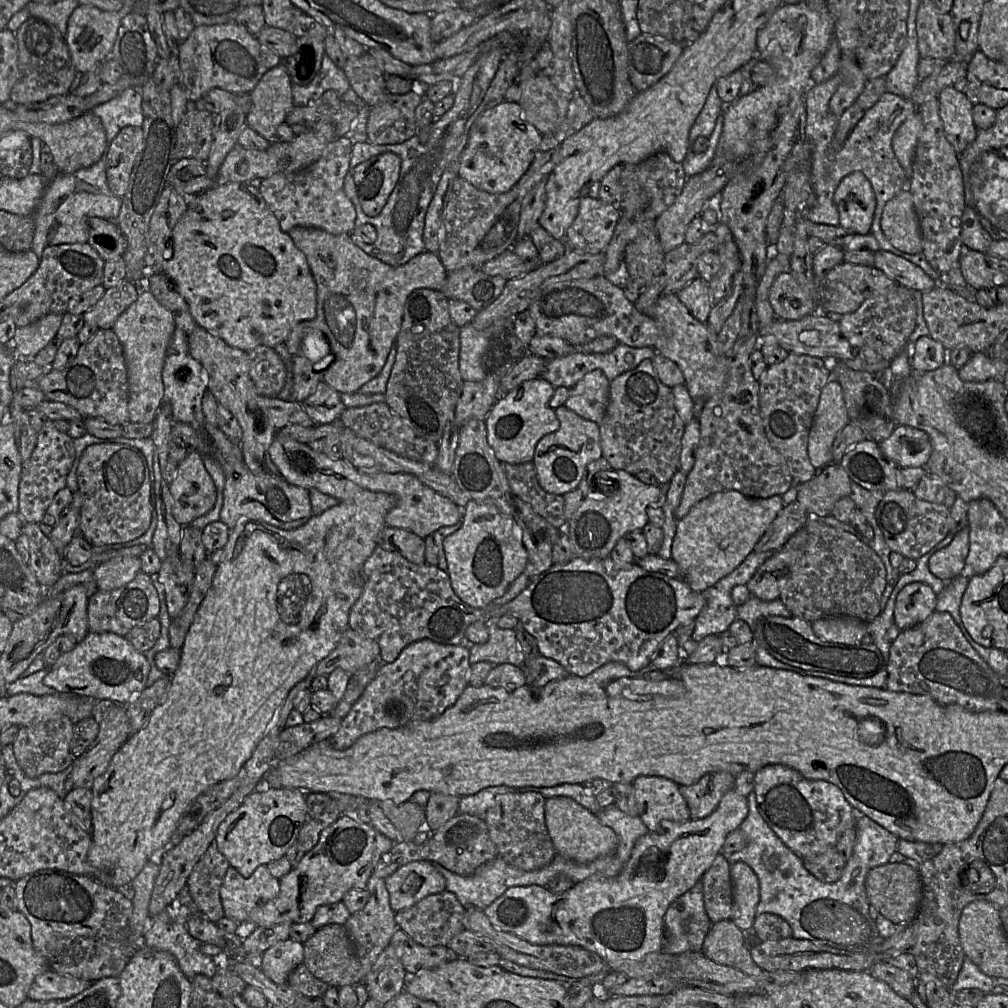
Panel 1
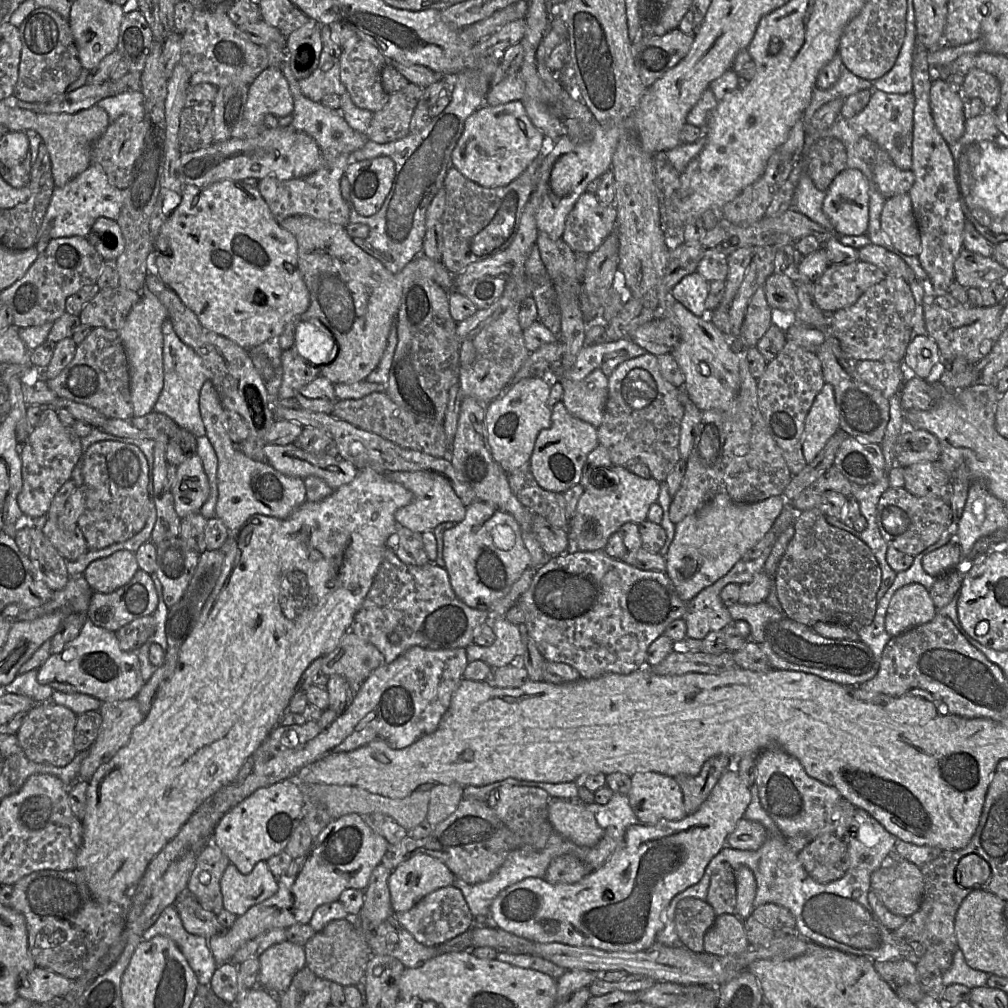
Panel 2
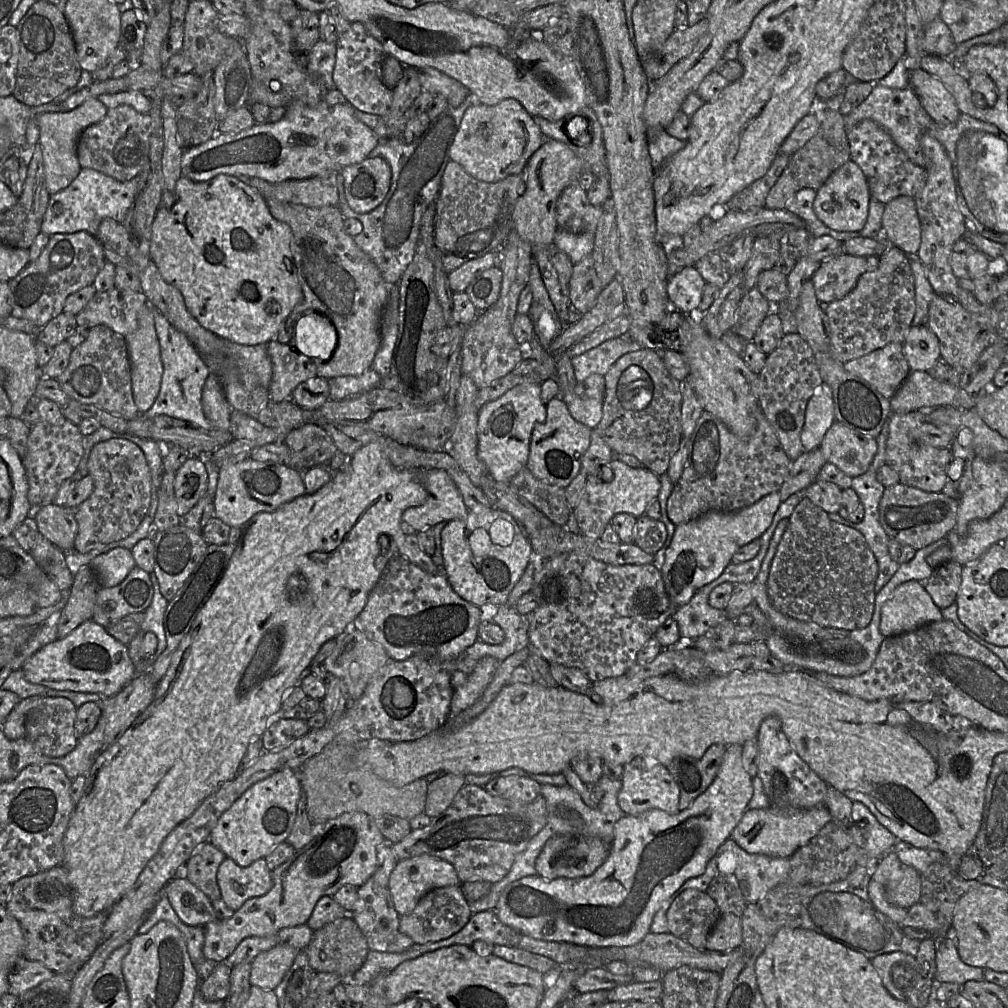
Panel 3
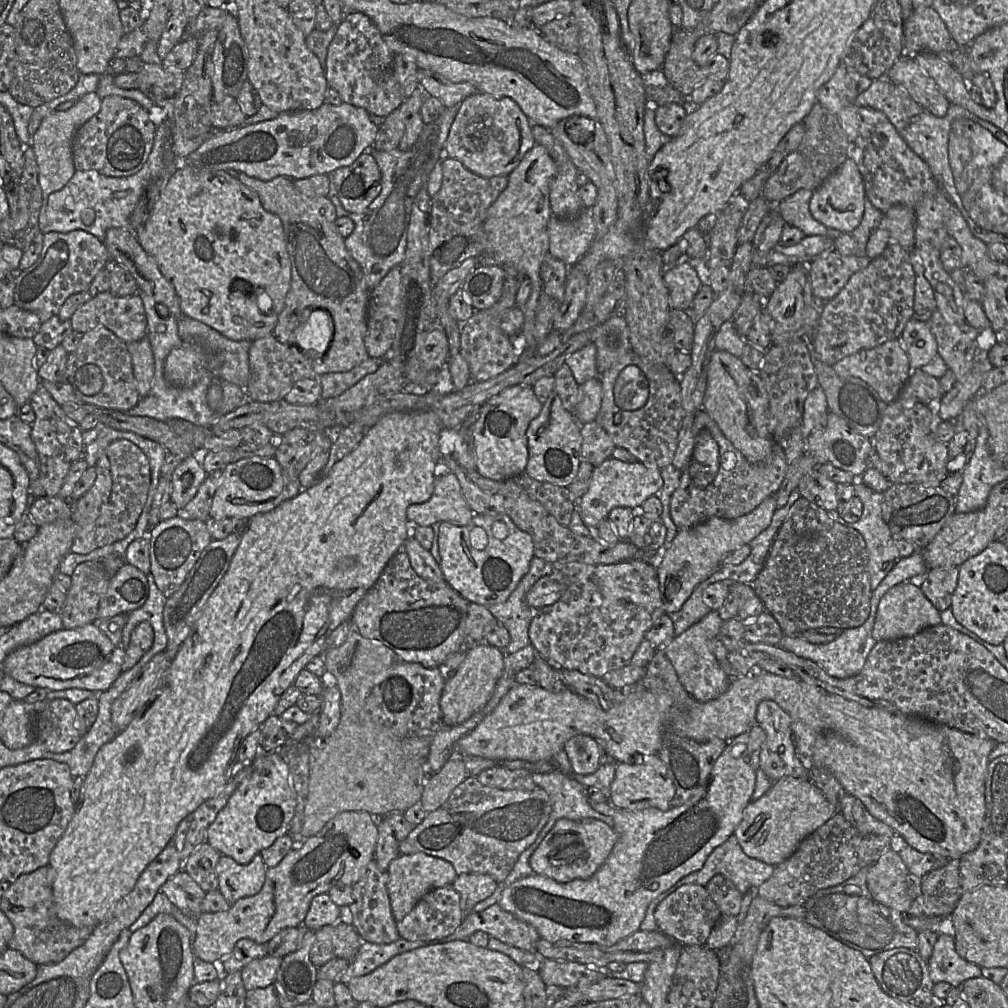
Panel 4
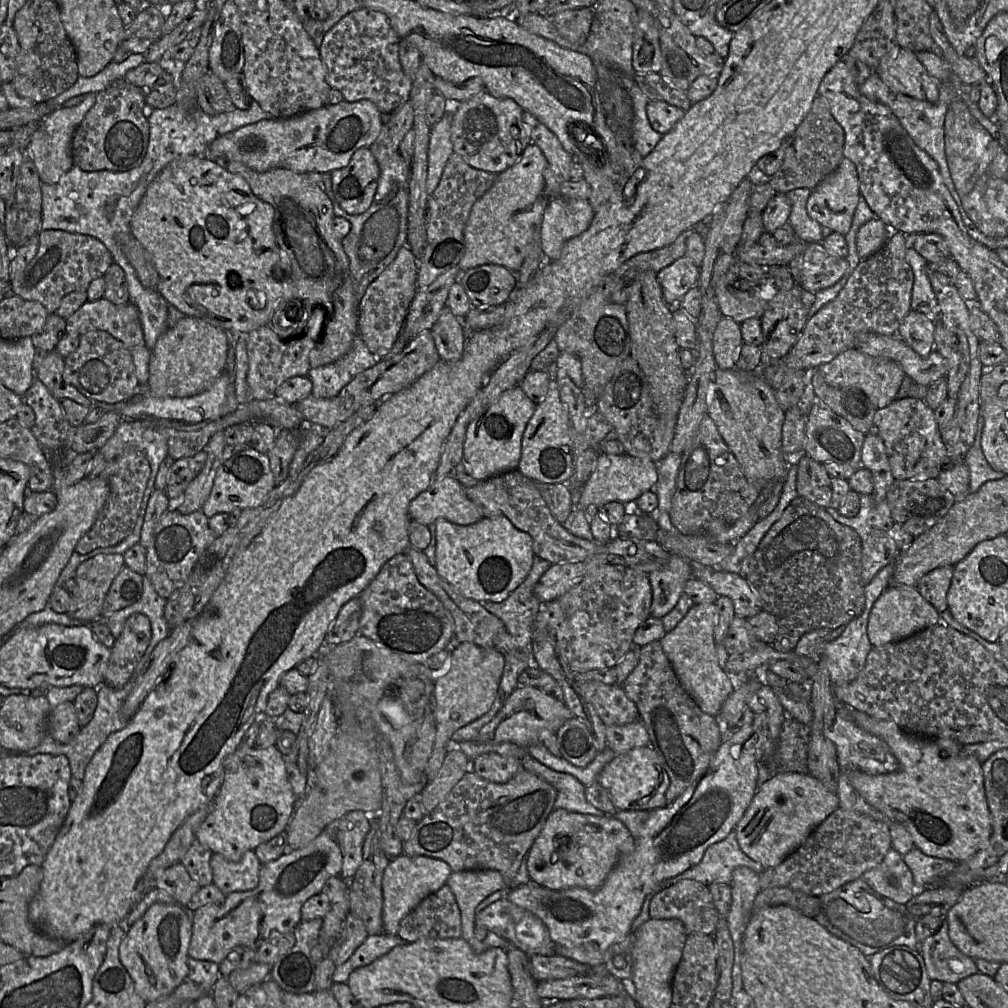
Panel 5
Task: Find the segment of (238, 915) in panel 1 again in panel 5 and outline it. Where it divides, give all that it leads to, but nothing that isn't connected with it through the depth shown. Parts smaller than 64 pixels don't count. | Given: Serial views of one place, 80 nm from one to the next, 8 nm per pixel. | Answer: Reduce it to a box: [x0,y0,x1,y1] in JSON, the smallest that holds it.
[210,850,261,895]

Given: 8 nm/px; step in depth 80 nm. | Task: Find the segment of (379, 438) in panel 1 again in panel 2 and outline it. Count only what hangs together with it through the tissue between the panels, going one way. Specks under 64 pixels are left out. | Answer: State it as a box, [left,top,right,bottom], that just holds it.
[331,392,451,461]

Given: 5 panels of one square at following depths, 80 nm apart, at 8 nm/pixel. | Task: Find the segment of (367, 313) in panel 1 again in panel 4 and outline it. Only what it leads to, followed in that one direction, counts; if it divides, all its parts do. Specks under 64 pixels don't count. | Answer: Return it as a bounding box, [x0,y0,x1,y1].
[226,171,371,376]

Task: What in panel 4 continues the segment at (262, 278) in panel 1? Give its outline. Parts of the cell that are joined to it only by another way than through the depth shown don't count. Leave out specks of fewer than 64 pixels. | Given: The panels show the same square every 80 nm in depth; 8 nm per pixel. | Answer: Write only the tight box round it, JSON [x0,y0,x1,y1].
[135,164,291,341]

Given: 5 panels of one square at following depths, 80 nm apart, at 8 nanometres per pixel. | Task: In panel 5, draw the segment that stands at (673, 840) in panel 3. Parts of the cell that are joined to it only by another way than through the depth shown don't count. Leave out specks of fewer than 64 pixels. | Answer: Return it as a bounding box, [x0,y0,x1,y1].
[505,717,759,950]

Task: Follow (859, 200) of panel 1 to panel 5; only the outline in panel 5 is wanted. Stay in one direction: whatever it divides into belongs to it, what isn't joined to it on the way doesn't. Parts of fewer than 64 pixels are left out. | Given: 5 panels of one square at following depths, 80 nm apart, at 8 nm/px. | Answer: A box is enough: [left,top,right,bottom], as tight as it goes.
[806,157,860,235]

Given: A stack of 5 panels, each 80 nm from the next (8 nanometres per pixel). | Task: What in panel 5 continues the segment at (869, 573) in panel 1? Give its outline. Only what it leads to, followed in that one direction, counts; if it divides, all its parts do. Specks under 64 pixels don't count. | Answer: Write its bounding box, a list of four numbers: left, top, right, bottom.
[745,496,865,652]

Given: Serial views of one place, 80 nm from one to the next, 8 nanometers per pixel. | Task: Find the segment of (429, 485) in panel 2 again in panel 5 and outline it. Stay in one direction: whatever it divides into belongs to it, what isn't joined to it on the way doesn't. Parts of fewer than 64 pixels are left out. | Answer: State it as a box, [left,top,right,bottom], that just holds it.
[408,475,483,526]

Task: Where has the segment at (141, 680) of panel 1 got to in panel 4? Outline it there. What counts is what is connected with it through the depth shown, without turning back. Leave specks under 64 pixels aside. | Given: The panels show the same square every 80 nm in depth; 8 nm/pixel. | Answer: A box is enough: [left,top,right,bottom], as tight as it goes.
[1,623,125,692]

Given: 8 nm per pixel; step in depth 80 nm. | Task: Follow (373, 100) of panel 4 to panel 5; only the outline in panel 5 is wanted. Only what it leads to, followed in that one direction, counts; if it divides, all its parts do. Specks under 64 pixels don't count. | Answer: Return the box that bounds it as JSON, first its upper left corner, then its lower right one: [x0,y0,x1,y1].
[319,7,413,114]

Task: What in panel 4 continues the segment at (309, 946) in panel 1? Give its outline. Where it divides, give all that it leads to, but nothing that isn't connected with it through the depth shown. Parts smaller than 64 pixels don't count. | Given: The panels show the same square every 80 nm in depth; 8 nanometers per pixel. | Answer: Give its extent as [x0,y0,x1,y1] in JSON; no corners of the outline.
[310,921,365,968]

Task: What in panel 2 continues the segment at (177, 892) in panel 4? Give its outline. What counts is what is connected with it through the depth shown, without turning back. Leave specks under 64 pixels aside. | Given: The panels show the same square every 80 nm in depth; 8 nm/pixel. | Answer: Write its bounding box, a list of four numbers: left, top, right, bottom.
[174,888,225,939]

